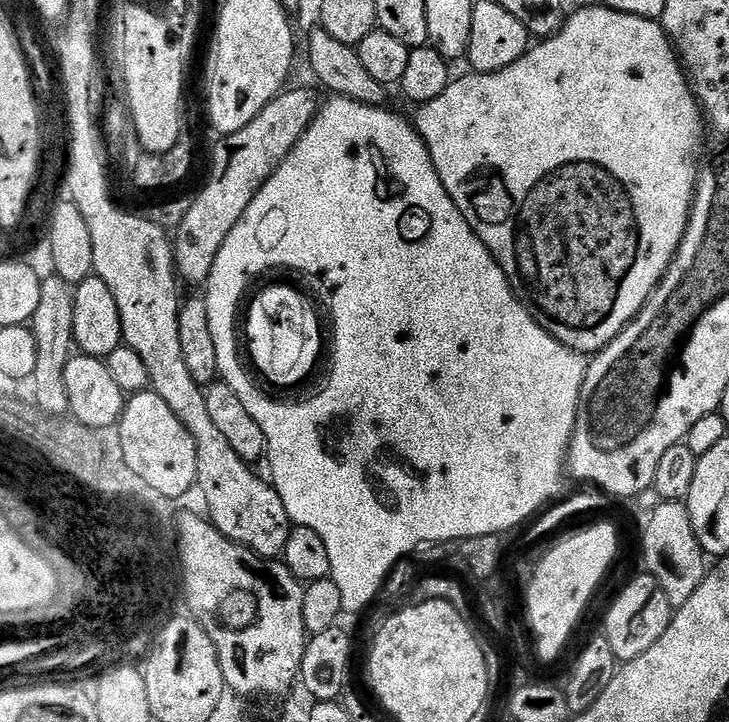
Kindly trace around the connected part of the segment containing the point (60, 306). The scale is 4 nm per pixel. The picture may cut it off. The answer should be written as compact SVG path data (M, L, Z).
M55 274L46 276L40 284L42 295L38 309L32 315L30 327L38 346L33 401L49 416L65 417L69 411L69 395L66 394L65 368L71 360L75 340L73 338L74 310L71 287Z

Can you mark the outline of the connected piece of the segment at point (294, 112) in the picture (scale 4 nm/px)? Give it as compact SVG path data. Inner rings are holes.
M291 88L275 96L256 117L242 126L242 130L223 137L213 150L212 173L204 189L195 194L190 212L174 232L176 270L181 281L207 285L222 242L226 242L230 230L238 226L260 187L279 170L320 111L321 97L316 97L308 88Z

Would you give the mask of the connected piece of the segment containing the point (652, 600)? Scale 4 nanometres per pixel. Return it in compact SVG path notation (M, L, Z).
M647 574L636 576L620 592L620 597L608 608L608 617L604 620L603 639L610 642L617 661L627 662L646 654L662 634L672 625L674 609L672 603L662 594L655 578Z

